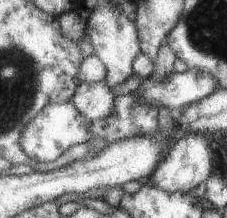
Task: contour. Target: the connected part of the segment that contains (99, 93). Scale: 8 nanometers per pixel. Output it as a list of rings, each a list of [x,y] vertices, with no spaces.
[[[106,81],[99,83],[82,82],[72,102],[85,121],[106,118],[115,109],[115,98]]]

